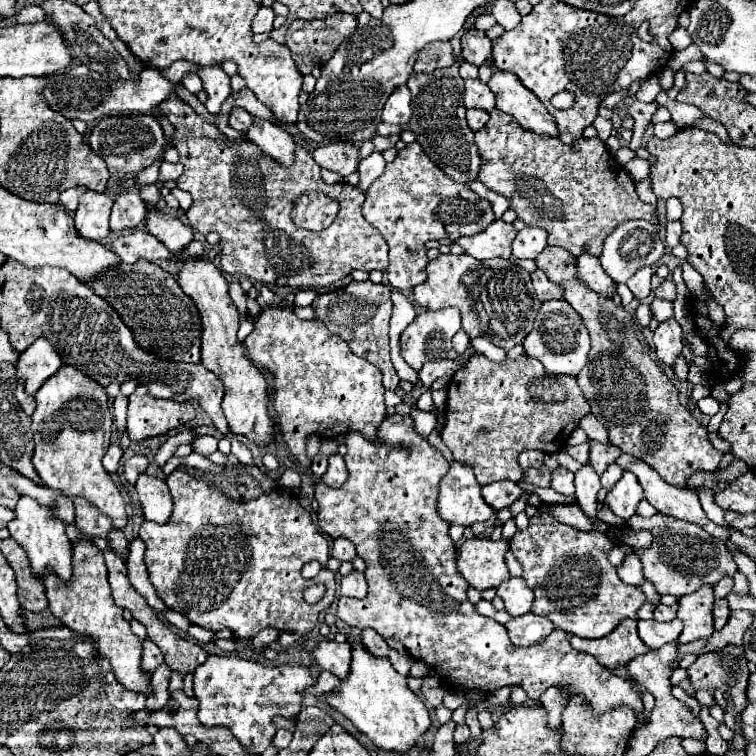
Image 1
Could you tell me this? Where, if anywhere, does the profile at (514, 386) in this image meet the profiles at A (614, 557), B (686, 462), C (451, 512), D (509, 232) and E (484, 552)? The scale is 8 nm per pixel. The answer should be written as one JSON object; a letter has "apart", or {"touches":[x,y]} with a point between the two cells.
{"A":"apart","B":{"touches":[583,394]},"C":{"touches":[471,470]},"D":"apart","E":"apart"}

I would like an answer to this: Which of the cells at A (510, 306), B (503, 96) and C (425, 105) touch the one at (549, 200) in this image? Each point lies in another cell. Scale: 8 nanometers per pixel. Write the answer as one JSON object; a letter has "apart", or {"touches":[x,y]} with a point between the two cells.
{"A":"apart","B":{"touches":[522,126]},"C":{"touches":[479,154]}}

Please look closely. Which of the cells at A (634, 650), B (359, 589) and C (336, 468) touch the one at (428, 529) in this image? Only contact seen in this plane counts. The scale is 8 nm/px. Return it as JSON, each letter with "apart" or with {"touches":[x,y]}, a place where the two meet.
{"A":{"touches":[588,653]},"B":{"touches":[355,597]},"C":{"touches":[344,482]}}

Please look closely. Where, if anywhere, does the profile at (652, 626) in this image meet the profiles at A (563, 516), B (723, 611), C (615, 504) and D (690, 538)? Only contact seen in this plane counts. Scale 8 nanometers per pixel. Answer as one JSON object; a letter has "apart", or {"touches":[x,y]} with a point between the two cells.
{"A":"apart","B":"apart","C":"apart","D":"apart"}

